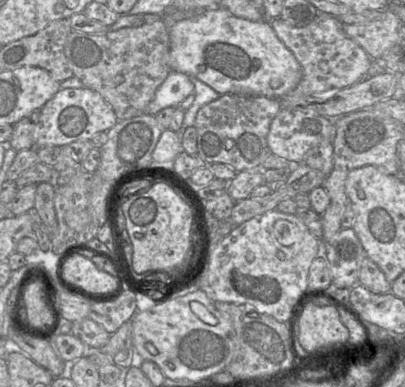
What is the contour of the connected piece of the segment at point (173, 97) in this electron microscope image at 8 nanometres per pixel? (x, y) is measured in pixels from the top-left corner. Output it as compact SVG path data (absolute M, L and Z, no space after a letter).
M171 71L143 114L156 115L165 108L178 107L193 93L194 84L190 77L183 73Z

